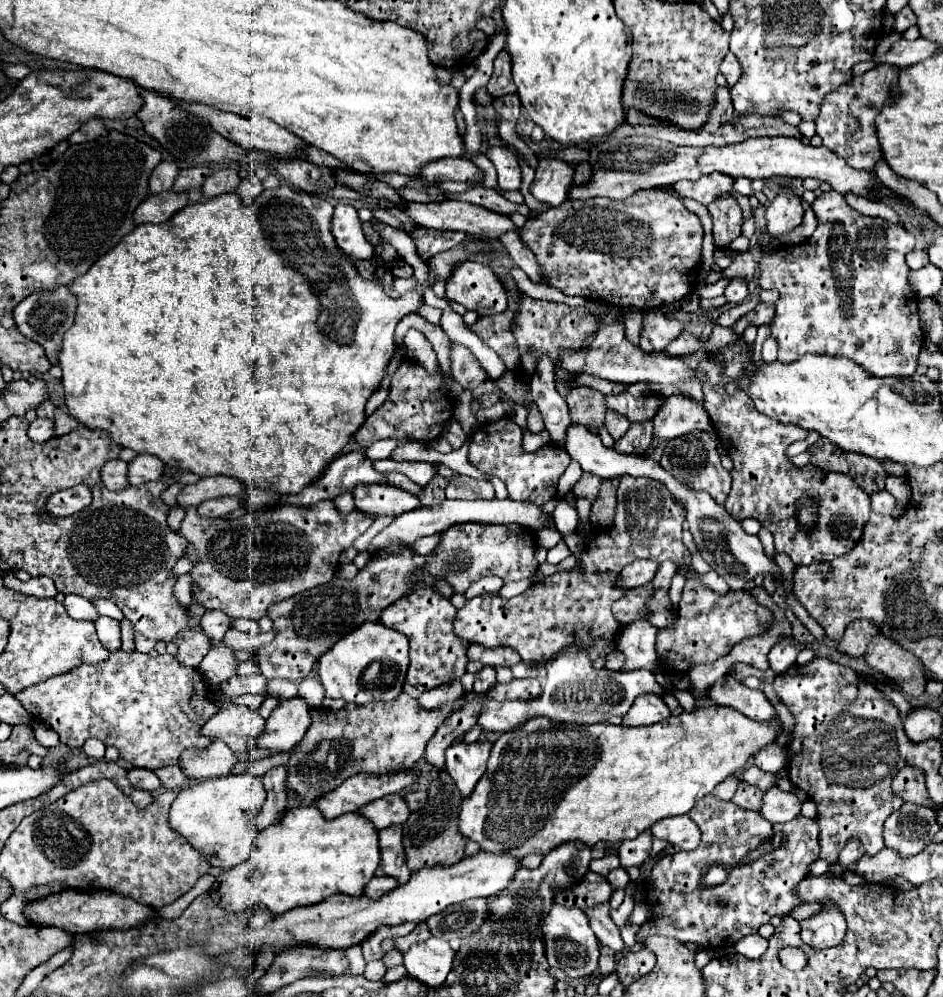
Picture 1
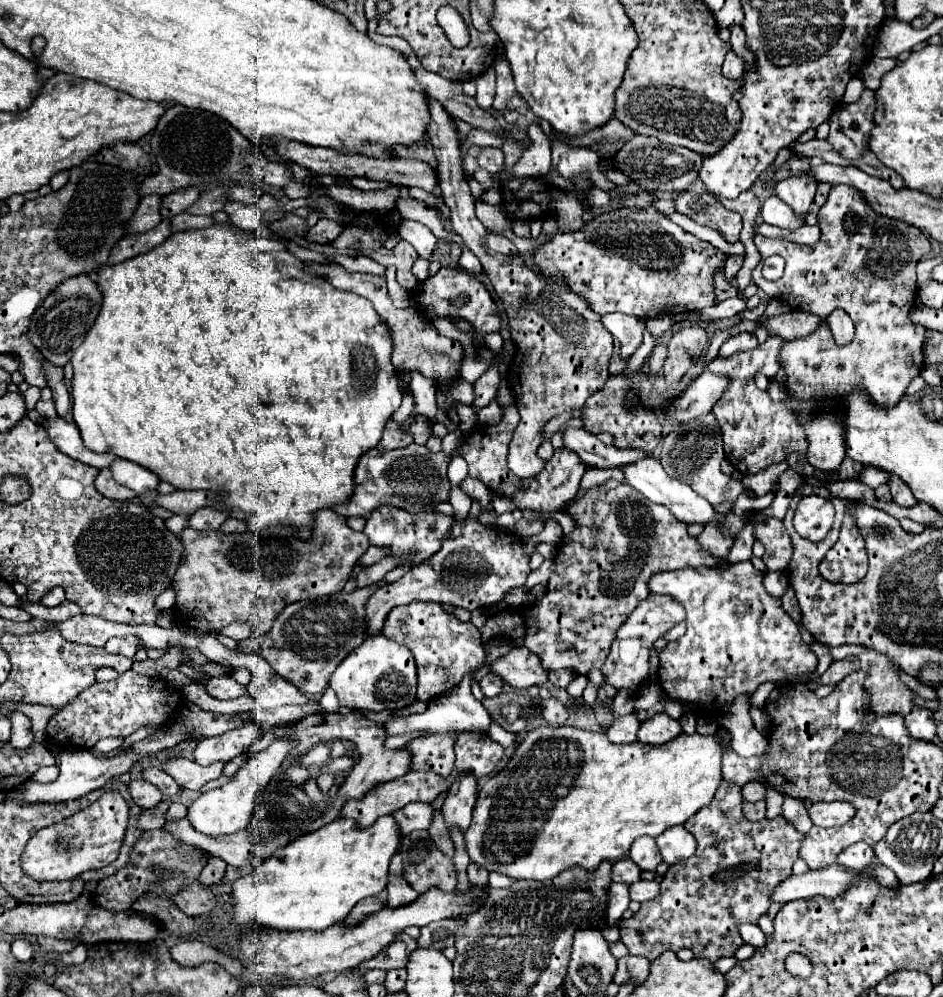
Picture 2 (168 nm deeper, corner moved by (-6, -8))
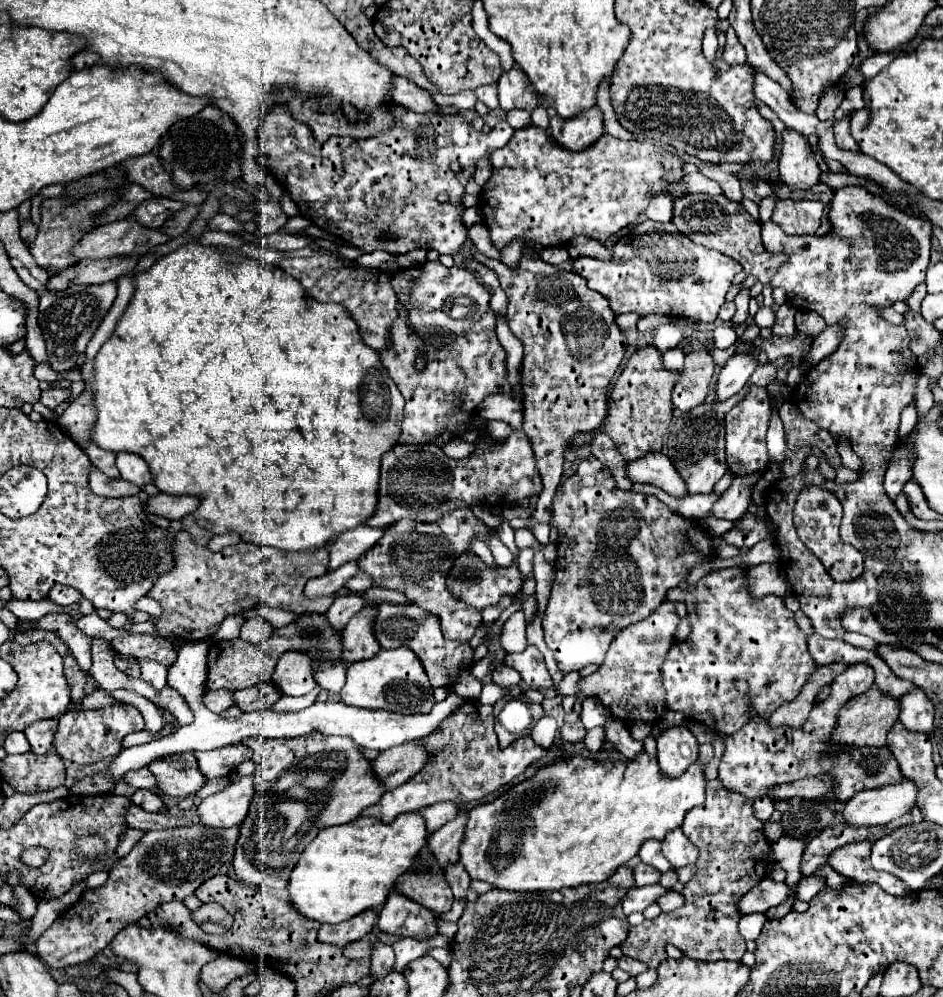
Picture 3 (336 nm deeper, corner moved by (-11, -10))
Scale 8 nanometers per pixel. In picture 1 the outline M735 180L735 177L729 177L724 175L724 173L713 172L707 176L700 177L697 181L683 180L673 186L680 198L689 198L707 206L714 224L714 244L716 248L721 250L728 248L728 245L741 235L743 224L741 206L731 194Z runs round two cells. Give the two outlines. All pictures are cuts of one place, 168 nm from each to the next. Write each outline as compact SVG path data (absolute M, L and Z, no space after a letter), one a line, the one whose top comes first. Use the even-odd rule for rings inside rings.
M713 172L700 177L697 181L679 181L674 184L673 188L680 198L689 198L707 206L723 194L731 193L735 180L735 177L729 177L724 173Z
M725 193L707 205L712 215L714 244L725 250L728 245L741 235L743 217L741 206L731 193Z

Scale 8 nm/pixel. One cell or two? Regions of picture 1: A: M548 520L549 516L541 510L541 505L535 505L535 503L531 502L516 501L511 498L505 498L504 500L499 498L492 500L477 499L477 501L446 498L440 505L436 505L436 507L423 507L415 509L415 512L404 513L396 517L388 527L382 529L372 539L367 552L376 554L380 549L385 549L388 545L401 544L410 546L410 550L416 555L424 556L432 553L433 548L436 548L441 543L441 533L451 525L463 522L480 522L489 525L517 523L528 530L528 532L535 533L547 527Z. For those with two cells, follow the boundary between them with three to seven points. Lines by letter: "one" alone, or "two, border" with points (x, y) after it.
A: two, border (440, 534), (436, 533), (420, 537), (410, 546)

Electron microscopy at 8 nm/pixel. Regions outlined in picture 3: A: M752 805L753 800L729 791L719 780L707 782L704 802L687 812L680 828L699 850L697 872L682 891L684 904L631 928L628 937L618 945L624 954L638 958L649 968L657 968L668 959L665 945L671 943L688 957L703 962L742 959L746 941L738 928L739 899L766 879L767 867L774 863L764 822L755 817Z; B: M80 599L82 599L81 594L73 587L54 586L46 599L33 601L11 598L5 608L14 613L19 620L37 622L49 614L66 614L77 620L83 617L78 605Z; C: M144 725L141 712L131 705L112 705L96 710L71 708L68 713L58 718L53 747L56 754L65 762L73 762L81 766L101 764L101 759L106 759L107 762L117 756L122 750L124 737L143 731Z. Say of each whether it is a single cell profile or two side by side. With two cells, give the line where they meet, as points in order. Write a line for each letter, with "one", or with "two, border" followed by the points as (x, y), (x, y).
A: one
B: two, border (47, 598), (63, 606), (77, 603)
C: one

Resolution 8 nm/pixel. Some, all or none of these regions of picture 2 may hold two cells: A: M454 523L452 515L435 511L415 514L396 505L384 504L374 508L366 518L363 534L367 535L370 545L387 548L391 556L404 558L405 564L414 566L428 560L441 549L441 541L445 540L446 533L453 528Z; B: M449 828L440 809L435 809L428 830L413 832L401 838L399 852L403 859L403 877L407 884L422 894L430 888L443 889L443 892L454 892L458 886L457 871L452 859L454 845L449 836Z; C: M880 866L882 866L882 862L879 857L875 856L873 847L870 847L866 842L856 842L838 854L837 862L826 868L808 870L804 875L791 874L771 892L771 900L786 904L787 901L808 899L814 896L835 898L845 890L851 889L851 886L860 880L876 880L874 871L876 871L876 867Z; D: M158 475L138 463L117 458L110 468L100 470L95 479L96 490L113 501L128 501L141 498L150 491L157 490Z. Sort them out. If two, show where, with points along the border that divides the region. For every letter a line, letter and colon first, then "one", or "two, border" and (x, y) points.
A: one
B: two, border (428, 830), (427, 832), (433, 842), (451, 856)
C: two, border (874, 855), (866, 867), (856, 871), (841, 866), (837, 861)
D: two, border (109, 468), (113, 478), (132, 490), (137, 496)

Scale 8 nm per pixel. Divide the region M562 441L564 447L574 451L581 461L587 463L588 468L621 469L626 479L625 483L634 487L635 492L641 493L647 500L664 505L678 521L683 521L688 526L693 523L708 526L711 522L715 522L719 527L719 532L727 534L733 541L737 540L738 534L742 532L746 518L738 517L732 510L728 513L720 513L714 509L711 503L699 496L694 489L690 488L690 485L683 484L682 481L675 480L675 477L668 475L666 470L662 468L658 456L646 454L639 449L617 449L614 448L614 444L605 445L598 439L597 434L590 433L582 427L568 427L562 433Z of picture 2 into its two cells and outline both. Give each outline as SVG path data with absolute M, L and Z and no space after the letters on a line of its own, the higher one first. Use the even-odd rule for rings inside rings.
M568 427L562 433L564 447L574 451L588 468L602 469L620 468L622 465L633 464L635 461L652 456L639 449L617 449L614 444L605 445L597 434L590 433L582 427Z
M652 455L635 461L633 464L622 465L619 469L624 473L625 483L634 487L635 492L641 493L643 497L653 503L664 505L678 521L683 521L688 526L693 523L708 526L711 522L715 522L716 526L719 527L719 532L727 534L733 541L737 540L738 534L742 532L746 518L738 517L732 510L728 513L720 513L720 511L714 509L711 503L704 497L699 496L694 489L690 488L690 485L683 484L682 481L675 480L675 477L668 475L666 470L662 468L658 456Z

